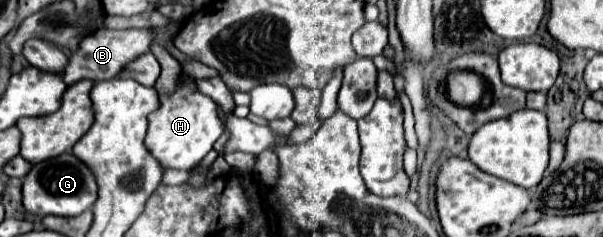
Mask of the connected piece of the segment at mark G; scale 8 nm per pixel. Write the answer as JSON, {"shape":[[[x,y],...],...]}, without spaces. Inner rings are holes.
{"shape":[[[62,154],[58,158],[34,164],[28,176],[24,176],[24,186],[22,186],[22,204],[28,212],[36,216],[78,216],[84,210],[92,208],[96,202],[96,180],[88,166],[80,162],[72,154]]]}

